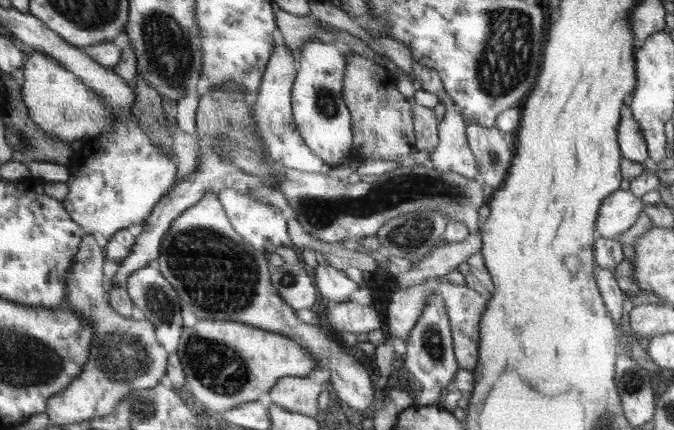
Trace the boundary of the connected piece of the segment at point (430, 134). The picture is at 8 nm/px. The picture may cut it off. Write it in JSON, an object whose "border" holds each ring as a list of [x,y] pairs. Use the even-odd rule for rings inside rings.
{"border":[[[414,103],[413,116],[415,118],[414,132],[417,133],[417,149],[432,153],[439,143],[439,121],[434,109]]]}

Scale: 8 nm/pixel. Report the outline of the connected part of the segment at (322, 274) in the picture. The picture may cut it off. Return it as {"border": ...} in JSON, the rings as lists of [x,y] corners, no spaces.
{"border":[[[319,264],[310,272],[313,275],[315,285],[320,290],[320,294],[327,300],[334,303],[350,301],[349,296],[353,291],[364,286],[363,283],[352,281],[344,269],[337,269],[329,264]]]}

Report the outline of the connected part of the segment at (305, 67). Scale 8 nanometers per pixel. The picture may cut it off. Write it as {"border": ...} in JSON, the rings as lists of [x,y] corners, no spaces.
{"border":[[[320,40],[306,41],[299,55],[296,83],[293,84],[293,117],[301,129],[301,136],[313,153],[326,164],[336,166],[344,158],[356,156],[353,146],[351,114],[343,95],[343,78],[350,50],[333,43]]]}

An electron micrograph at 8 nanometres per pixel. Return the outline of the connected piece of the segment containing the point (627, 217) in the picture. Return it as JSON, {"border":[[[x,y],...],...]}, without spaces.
{"border":[[[618,189],[613,192],[601,204],[596,234],[604,238],[617,238],[637,221],[642,206],[642,200],[636,198],[630,190]]]}

